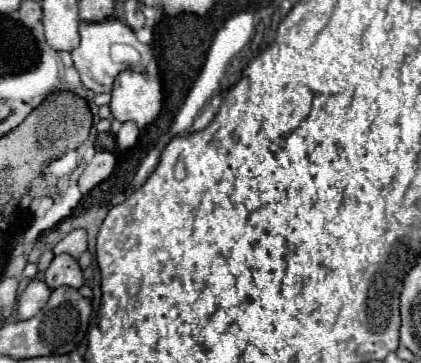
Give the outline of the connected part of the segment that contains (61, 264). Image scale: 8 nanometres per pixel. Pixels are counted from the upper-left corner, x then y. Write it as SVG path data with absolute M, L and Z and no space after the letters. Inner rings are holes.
M58 254L58 256L54 256L54 260L50 262L48 270L44 272L44 280L46 280L46 284L52 290L58 288L58 286L80 288L84 284L84 276L82 276L80 264L70 254Z

